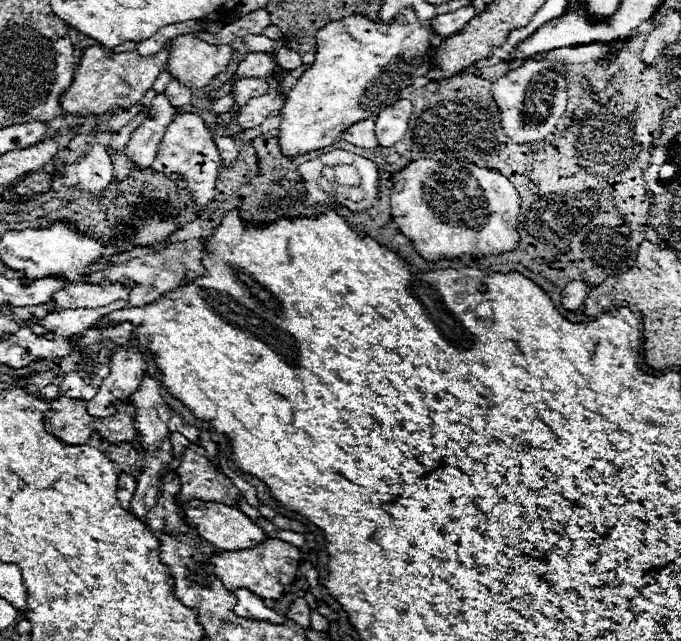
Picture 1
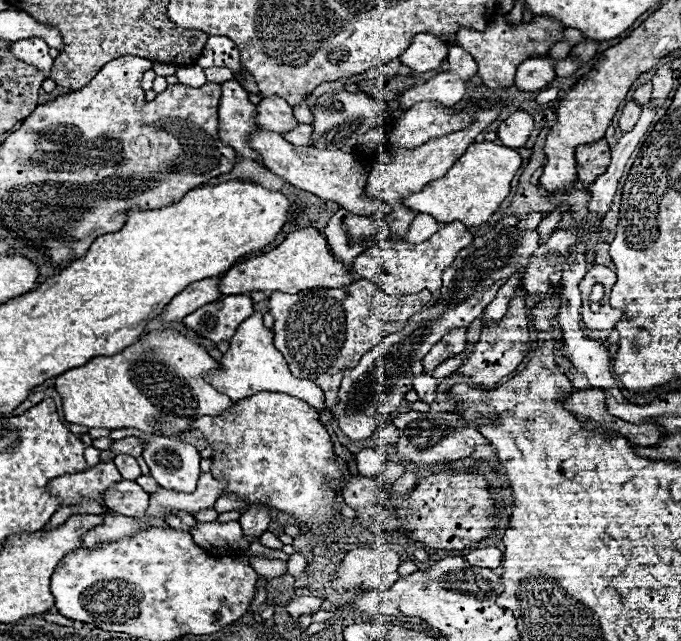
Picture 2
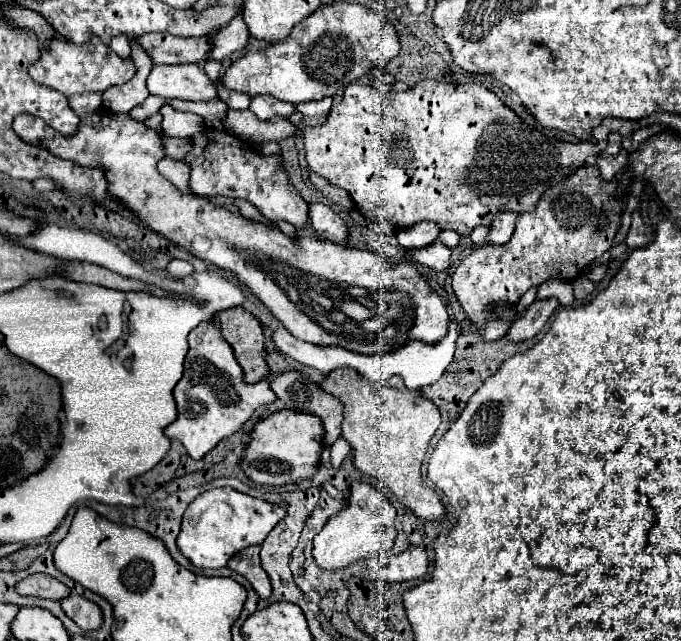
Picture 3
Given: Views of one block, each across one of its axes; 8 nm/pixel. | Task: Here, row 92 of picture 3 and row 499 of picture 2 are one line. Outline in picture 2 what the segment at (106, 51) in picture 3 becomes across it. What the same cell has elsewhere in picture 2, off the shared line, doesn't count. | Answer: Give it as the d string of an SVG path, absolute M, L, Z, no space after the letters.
M100 462L84 472L54 478L50 482L48 490L62 498L60 506L70 506L84 498L102 500L102 492L120 480L122 478L120 478L120 472L114 466L114 462Z

